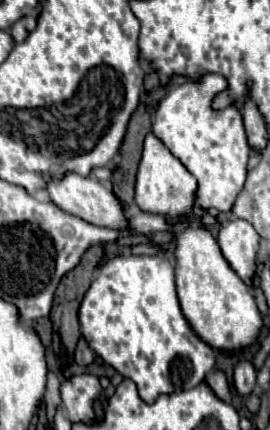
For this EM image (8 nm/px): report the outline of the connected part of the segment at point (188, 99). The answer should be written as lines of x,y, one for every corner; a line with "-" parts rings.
208,73
198,83
186,81
162,97
152,121
152,133
196,177
196,205
202,209
214,207
220,213
232,211
234,199
244,187
246,165
250,157
250,147
238,107
230,105
222,111
214,111
210,105
212,99
226,87
226,79
216,73

